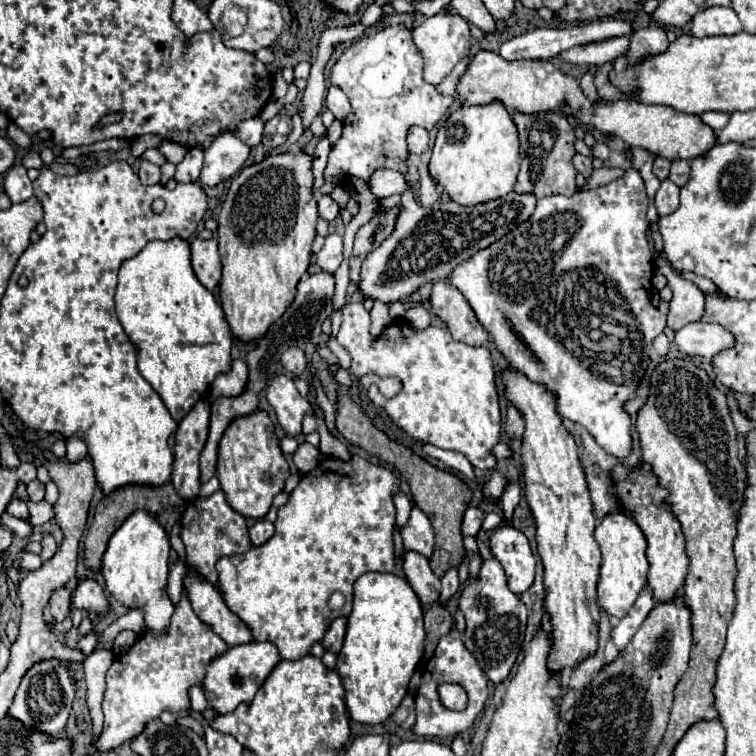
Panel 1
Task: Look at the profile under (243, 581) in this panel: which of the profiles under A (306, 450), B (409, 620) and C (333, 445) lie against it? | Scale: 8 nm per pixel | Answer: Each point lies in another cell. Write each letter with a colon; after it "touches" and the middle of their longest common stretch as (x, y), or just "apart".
A: touches (312, 469)
B: touches (358, 578)
C: touches (339, 458)

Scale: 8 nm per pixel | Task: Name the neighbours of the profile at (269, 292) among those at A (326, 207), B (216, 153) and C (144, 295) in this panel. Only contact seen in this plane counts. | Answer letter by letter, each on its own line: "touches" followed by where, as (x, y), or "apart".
A: touches (317, 208)
B: touches (237, 173)
C: touches (225, 320)

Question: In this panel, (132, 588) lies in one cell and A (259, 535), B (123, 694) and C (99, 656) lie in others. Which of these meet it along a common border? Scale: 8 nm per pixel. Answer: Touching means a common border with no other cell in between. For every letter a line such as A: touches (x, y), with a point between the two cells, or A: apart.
A: apart
B: touches (166, 627)
C: apart

